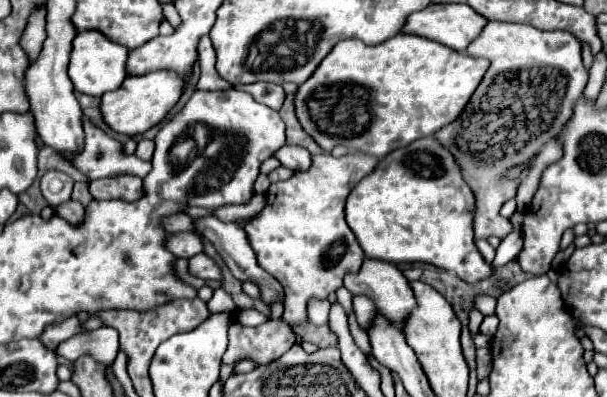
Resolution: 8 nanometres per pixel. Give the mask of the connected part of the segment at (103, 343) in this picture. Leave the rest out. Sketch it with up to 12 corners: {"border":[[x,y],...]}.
{"border":[[109,326],[81,332],[57,346],[75,362],[83,354],[115,362],[119,334]]}

